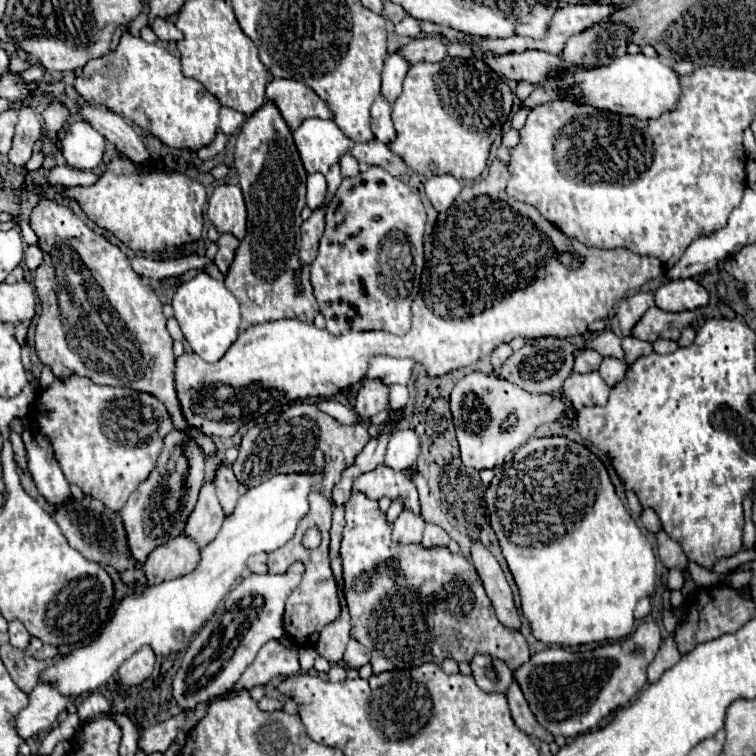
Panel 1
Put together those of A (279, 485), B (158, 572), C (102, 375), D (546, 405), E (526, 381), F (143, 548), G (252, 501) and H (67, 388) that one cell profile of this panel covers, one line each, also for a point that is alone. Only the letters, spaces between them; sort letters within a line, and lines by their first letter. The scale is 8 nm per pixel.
A G
B
C
D
E
F
H

